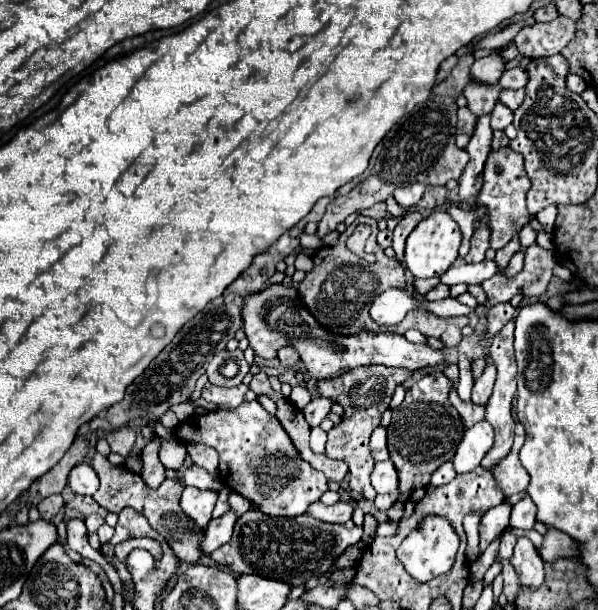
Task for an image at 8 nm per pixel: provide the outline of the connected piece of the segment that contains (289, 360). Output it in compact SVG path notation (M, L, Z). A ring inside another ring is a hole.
M280 348L278 350L278 360L282 362L282 366L294 368L294 364L298 364L300 356L298 356L298 352L294 352L294 348Z

